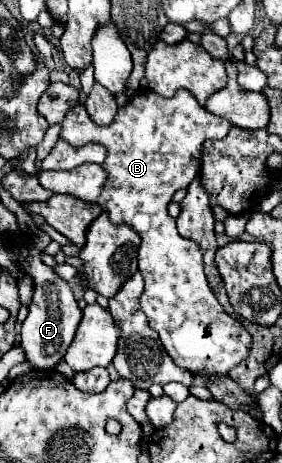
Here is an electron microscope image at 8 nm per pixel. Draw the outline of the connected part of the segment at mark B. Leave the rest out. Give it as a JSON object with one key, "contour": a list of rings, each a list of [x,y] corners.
{"contour":[[[145,91],[127,102],[108,127],[94,125],[84,107],[78,105],[66,115],[60,131],[60,137],[70,141],[70,145],[96,141],[108,149],[102,165],[108,171],[108,185],[98,205],[108,211],[110,221],[116,221],[116,225],[126,223],[142,237],[138,269],[146,281],[146,289],[140,297],[140,307],[152,329],[158,331],[174,363],[196,375],[228,375],[252,349],[252,337],[246,327],[232,319],[218,303],[204,275],[200,245],[184,239],[168,215],[172,195],[178,189],[186,189],[198,171],[202,143],[208,139],[224,139],[230,129],[230,121],[202,107],[190,91],[180,91],[172,99]]]}

